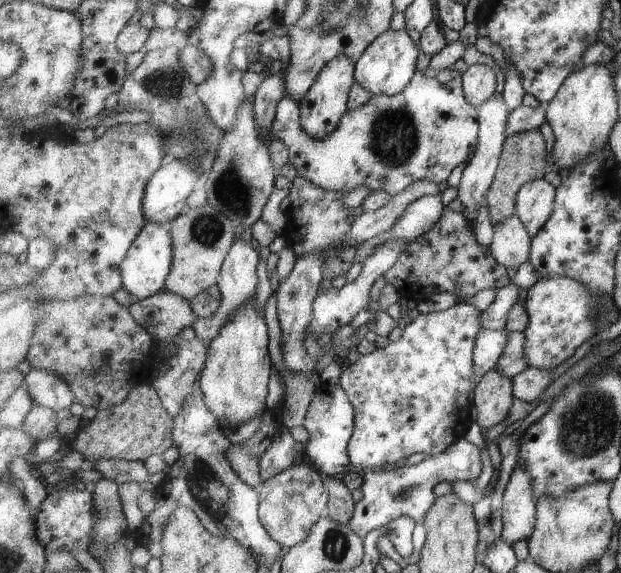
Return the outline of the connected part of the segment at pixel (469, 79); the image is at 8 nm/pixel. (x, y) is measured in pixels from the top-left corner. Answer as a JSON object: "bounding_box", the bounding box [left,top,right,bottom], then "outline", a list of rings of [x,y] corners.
{"bounding_box":[463,64,496,108],"outline":[[[475,64],[463,73],[463,88],[466,98],[476,108],[496,95],[496,72],[485,64]]]}

